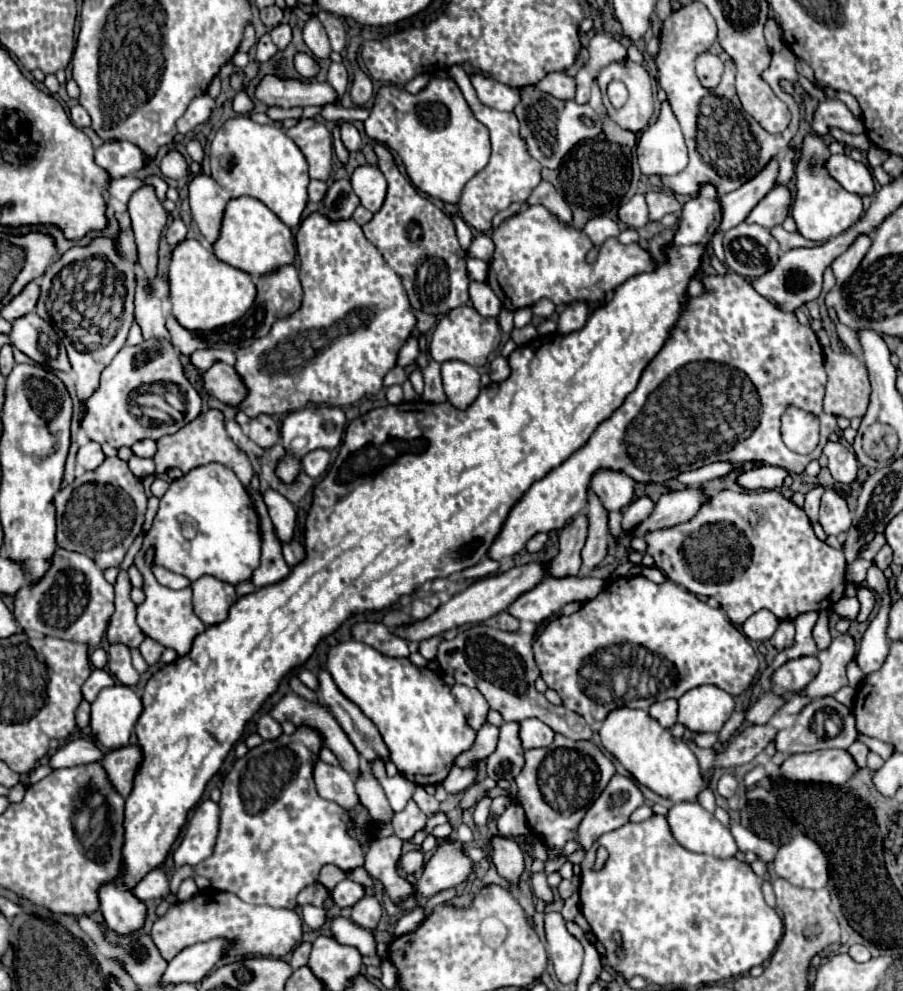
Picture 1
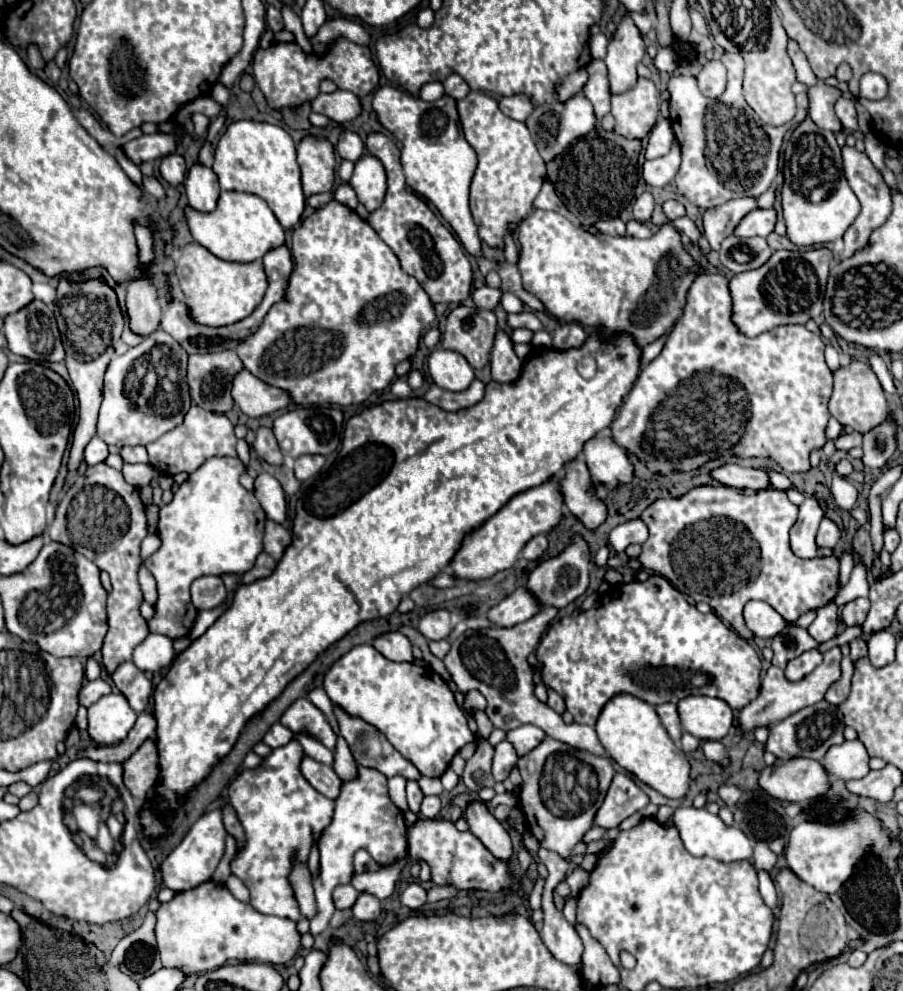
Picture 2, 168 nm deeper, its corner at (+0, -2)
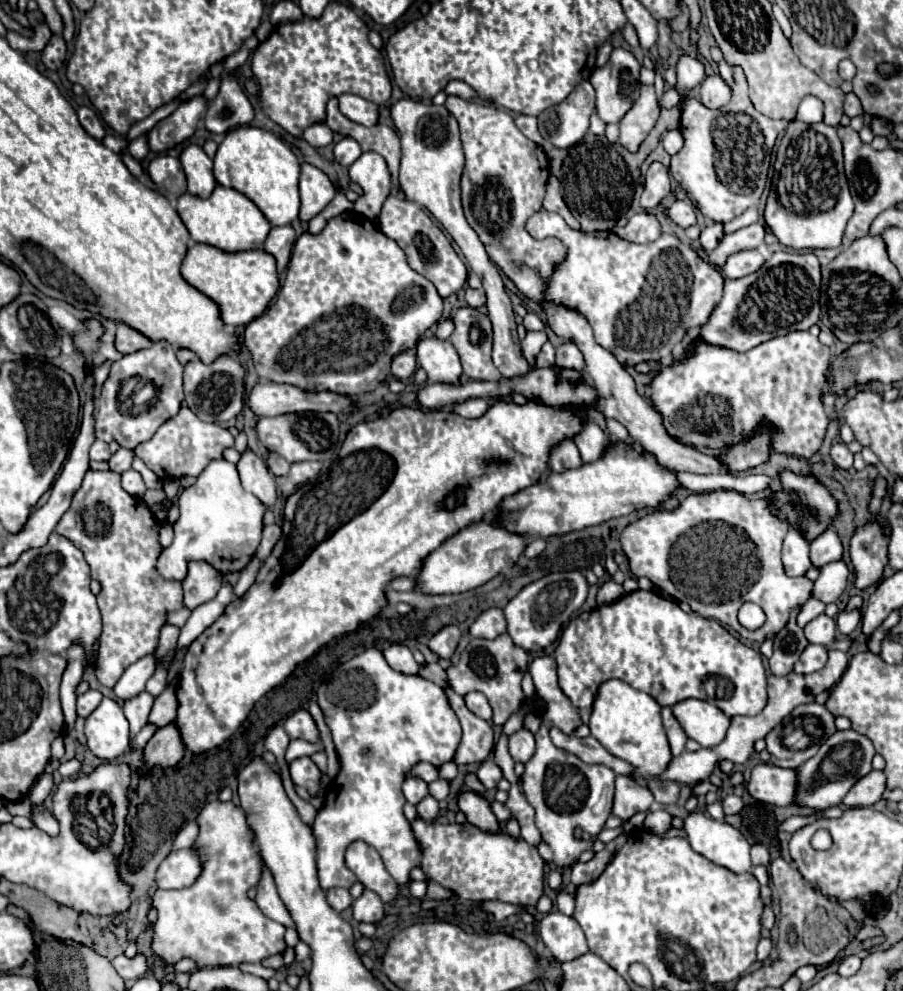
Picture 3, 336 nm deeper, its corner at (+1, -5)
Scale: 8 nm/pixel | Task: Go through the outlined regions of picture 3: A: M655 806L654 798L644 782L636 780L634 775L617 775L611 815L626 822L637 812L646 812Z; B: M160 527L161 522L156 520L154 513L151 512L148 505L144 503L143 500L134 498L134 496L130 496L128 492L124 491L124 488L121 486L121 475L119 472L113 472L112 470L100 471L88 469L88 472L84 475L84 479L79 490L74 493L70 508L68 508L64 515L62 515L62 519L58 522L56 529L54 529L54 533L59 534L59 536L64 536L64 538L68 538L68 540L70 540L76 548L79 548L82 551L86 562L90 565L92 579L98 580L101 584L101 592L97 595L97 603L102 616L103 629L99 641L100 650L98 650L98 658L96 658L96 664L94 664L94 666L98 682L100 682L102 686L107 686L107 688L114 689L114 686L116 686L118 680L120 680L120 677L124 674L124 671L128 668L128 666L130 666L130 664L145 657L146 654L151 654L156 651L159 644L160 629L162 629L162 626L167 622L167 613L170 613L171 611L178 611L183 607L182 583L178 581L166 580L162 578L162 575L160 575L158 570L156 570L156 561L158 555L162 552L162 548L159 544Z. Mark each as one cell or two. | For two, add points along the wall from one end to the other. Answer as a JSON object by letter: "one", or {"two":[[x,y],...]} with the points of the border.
{"A":"one","B":"one"}

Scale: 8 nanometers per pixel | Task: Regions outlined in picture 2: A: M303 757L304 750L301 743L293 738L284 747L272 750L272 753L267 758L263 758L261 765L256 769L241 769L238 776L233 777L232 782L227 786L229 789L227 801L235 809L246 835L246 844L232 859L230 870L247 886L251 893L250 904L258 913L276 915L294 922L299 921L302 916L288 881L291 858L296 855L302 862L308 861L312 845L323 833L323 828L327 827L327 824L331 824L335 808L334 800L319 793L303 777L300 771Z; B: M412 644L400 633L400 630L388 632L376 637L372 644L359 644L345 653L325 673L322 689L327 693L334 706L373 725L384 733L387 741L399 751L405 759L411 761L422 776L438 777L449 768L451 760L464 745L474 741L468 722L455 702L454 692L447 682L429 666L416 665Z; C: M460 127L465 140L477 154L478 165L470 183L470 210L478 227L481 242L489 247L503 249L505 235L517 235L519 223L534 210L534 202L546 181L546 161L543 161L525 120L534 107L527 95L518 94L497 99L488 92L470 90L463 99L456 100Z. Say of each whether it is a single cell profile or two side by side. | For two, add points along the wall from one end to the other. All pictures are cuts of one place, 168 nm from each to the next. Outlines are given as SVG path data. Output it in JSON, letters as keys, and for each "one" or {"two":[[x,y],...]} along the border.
{"A":"one","B":{"two":[[371,644],[390,660],[412,662]]},"C":{"two":[[498,99],[498,106],[505,114],[523,122]]}}

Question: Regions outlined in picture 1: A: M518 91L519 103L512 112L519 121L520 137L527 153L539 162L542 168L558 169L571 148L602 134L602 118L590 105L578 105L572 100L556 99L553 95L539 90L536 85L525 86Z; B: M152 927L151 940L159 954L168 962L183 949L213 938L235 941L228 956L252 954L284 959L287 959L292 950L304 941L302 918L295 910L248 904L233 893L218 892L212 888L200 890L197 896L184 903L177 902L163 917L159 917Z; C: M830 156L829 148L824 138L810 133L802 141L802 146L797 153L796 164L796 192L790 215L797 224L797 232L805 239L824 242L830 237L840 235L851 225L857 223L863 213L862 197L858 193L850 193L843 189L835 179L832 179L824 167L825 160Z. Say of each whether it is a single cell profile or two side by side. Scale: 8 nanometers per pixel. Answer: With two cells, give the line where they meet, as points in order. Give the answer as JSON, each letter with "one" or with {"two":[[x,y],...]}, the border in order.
{"A":"one","B":"one","C":"one"}

